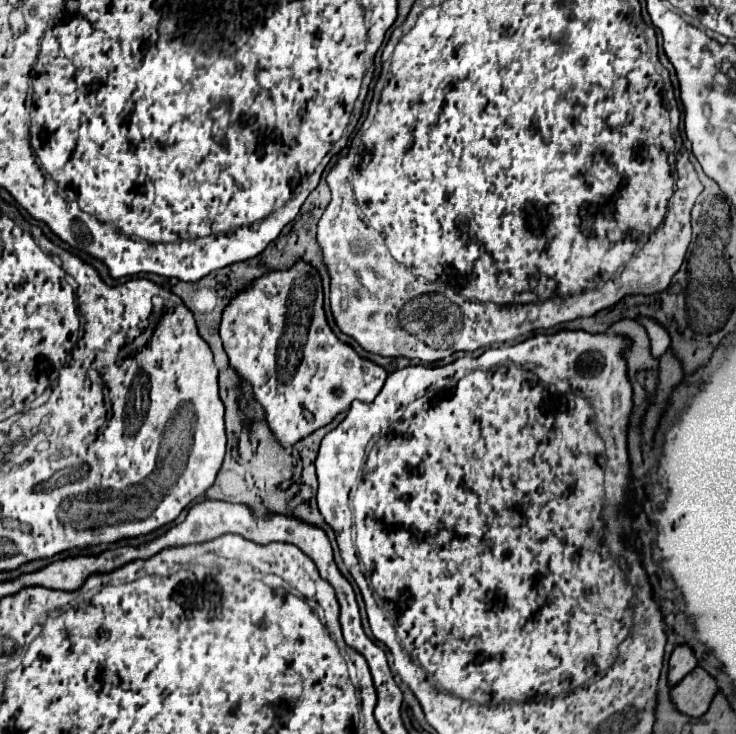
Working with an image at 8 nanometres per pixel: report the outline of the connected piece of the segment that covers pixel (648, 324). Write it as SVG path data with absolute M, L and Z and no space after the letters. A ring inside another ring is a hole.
M643 316L638 317L637 321L642 324L648 333L651 343L651 353L653 357L660 357L669 349L671 339L665 329L650 318Z

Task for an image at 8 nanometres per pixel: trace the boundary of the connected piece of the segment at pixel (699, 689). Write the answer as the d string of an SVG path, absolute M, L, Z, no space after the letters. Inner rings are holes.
M702 668L692 670L678 686L670 690L670 700L678 712L700 718L716 694L716 680Z

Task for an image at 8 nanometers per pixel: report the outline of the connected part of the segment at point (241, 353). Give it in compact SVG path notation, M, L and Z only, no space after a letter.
M304 262L294 264L286 272L268 272L264 278L256 280L248 292L236 296L236 300L232 300L232 304L224 310L220 338L232 368L236 368L240 376L252 384L256 398L266 410L270 430L284 446L292 446L304 436L310 436L318 428L326 426L336 414L348 410L354 400L372 402L388 376L384 368L360 358L330 330L322 308L320 276L312 270L310 264Z

